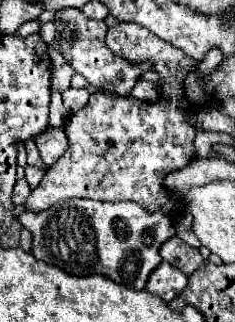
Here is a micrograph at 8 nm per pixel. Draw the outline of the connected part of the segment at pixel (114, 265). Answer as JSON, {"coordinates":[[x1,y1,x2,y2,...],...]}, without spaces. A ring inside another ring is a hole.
{"coordinates":[[67,199,53,207,19,215,19,223,33,235,31,253,69,275,103,275,131,289,145,289,149,275,161,263,161,245,175,235,173,221,161,213,149,213,137,203,109,203,93,199]]}

